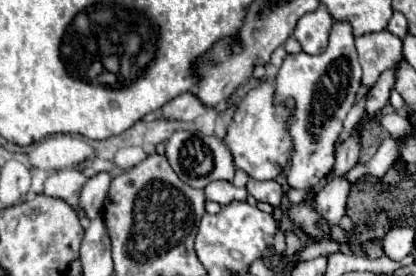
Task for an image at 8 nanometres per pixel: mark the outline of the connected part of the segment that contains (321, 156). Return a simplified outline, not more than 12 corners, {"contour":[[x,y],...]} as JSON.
{"contour":[[348,21],[320,55],[286,55],[276,101],[296,101],[288,185],[334,167],[360,87]]}

